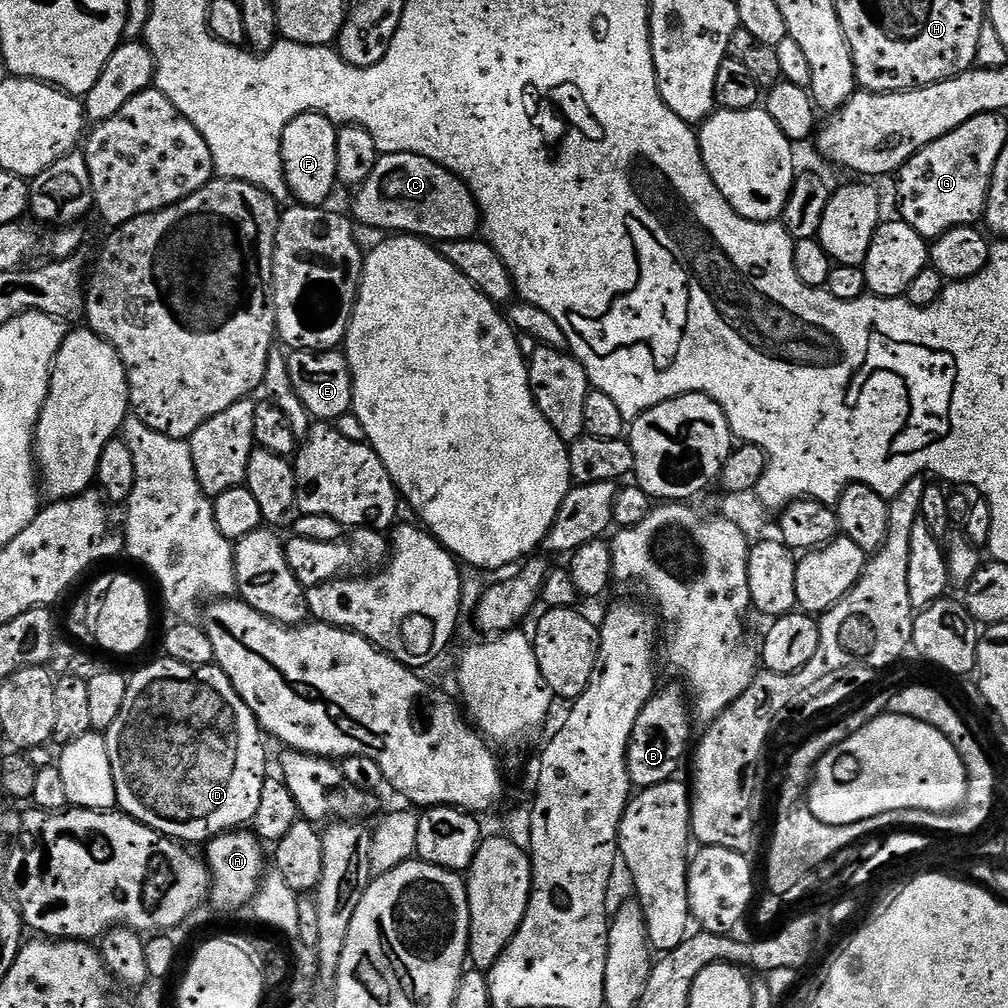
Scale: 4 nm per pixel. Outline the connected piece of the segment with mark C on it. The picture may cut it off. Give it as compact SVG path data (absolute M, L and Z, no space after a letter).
M418 154L381 155L370 178L355 192L351 215L368 228L385 228L388 234L407 234L432 242L471 240L482 224L476 199L464 181Z

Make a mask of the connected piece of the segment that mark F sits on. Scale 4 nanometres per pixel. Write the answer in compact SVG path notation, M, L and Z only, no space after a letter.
M307 112L282 134L282 142L278 153L278 164L282 169L282 179L288 184L288 191L296 196L301 205L320 206L332 192L332 187L337 187L336 163L338 162L338 146L336 145L337 125L331 124L322 114Z

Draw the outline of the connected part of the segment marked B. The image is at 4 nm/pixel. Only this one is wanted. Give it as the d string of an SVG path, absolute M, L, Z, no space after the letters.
M679 683L676 684L669 688L661 687L646 702L642 714L638 714L638 722L634 722L634 730L628 743L628 773L633 789L658 786L673 779L679 773L676 771L680 768L680 759L689 755L690 745L693 743L694 716L690 711L690 700L685 689Z

